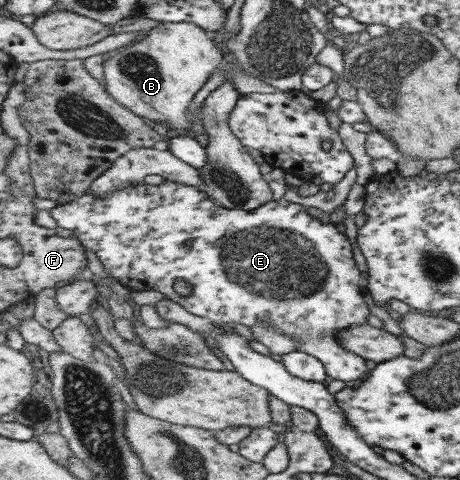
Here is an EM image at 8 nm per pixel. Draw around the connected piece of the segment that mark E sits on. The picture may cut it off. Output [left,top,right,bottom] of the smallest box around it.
[50,180,370,382]

